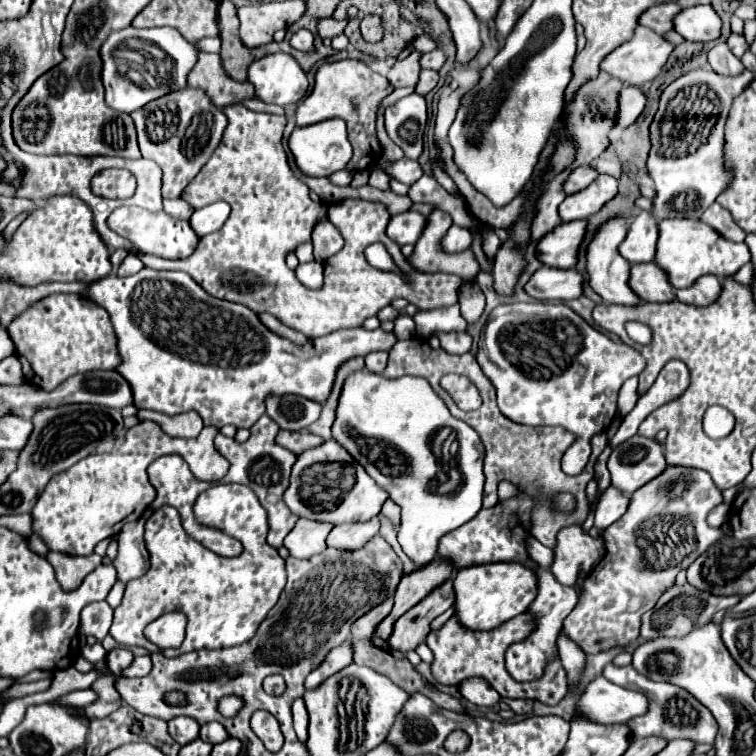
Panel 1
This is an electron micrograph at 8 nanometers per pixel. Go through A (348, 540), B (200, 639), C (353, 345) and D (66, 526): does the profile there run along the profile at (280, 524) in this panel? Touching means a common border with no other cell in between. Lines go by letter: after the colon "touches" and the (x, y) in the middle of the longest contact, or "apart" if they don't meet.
A: apart
B: touches (261, 505)
C: touches (257, 420)
D: touches (221, 455)

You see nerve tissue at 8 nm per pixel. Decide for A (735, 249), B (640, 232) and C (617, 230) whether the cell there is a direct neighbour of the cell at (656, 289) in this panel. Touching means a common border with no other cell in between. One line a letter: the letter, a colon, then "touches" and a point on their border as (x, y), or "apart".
A: touches (666, 274)
B: touches (642, 262)
C: touches (630, 285)

